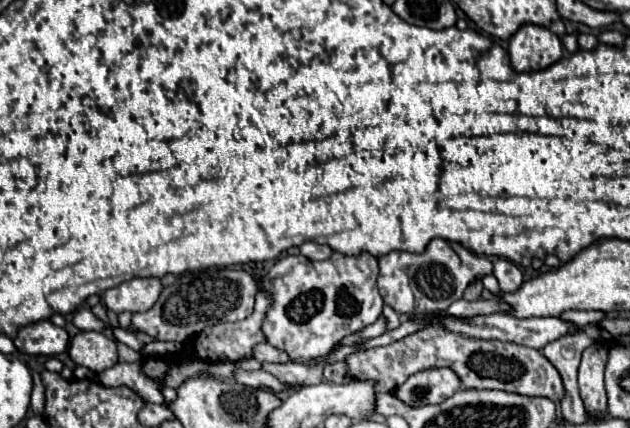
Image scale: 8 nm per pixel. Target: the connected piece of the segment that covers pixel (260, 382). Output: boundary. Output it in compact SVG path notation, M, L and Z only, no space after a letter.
M237 369L237 371L235 371L235 381L237 381L237 383L243 383L243 385L247 385L247 387L269 387L269 389L275 391L275 393L287 389L285 383L281 383L281 381L275 379L271 373L265 373L265 371L249 373L249 371Z

